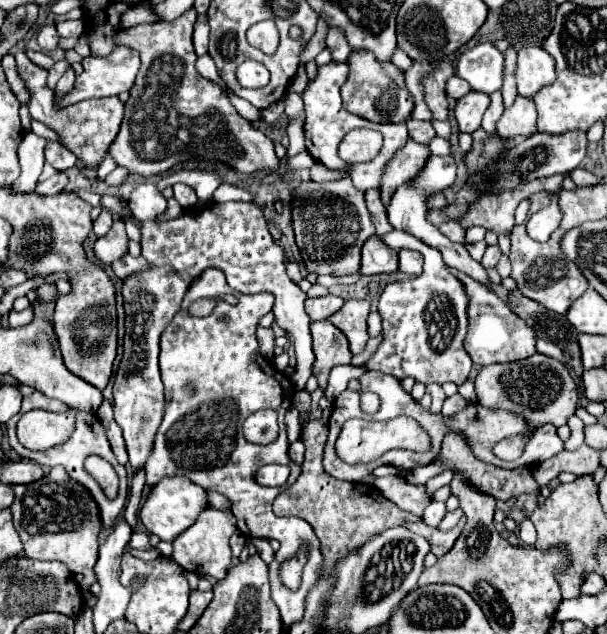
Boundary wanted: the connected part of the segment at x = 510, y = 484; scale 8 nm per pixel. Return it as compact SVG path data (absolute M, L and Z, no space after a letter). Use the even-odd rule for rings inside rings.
M458 434L446 436L446 440L444 440L444 444L442 444L440 458L434 460L432 464L424 466L424 468L416 468L414 472L408 472L408 474L406 474L406 480L412 482L412 484L422 486L422 484L426 484L430 478L442 474L444 470L450 470L452 474L462 474L462 478L464 478L474 490L478 490L478 492L482 492L482 494L488 494L488 496L492 496L492 498L496 498L496 500L502 500L502 502L512 500L512 498L516 498L516 496L520 496L520 494L540 494L540 484L538 484L538 482L534 480L534 476L532 476L534 466L520 466L520 468L516 468L516 470L506 470L506 468L500 468L500 466L494 466L494 464L480 462L478 458L474 458L474 454L470 452L468 444L464 442L464 438L458 436Z

